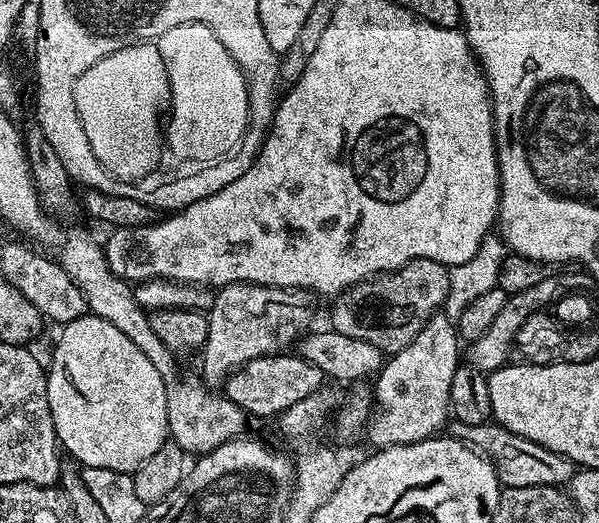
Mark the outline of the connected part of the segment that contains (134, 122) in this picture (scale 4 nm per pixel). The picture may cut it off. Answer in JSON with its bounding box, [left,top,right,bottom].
[73,42,170,181]

